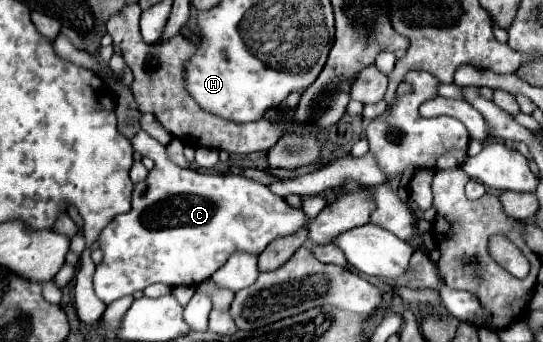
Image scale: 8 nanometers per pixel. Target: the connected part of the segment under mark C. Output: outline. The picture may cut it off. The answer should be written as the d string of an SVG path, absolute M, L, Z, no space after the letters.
M140 131L140 135L132 137L132 147L150 157L156 165L144 181L134 185L132 209L124 215L116 215L98 237L104 259L100 265L96 265L94 291L106 305L124 295L132 295L134 291L142 291L152 283L166 283L170 287L200 285L202 281L210 279L212 273L220 269L234 251L262 253L276 237L296 233L304 223L308 223L308 217L302 209L290 207L260 181L248 179L244 175L196 173L192 169L174 165L166 155L166 147L152 139L146 131Z

